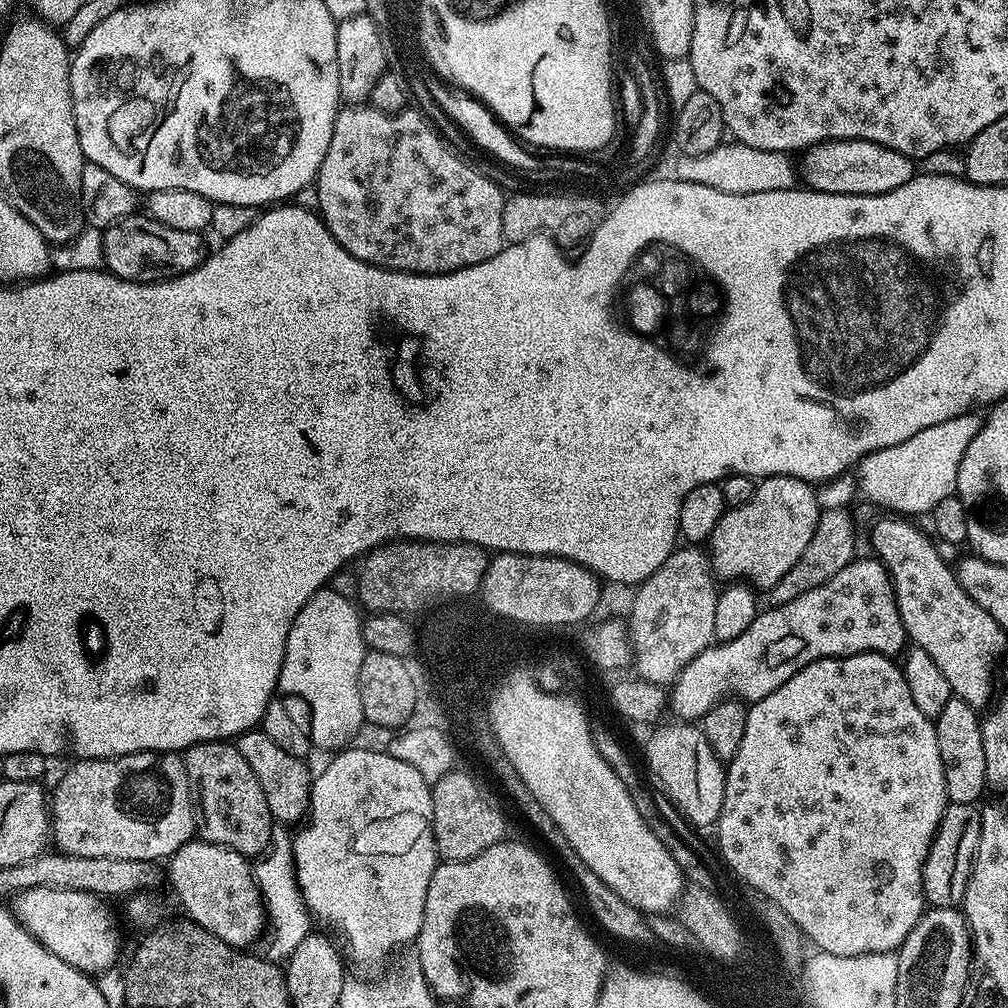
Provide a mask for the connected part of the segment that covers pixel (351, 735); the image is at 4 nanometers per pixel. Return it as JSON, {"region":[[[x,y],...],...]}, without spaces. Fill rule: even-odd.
{"region":[[[332,586],[319,588],[310,598],[310,602],[306,602],[306,606],[302,606],[302,610],[294,618],[290,626],[290,634],[286,638],[286,650],[280,667],[278,688],[283,695],[302,698],[306,706],[310,706],[312,742],[317,749],[340,750],[351,745],[362,723],[358,674],[362,670],[362,658],[366,645],[362,616],[356,613],[357,605],[353,604],[342,593],[335,592]]]}

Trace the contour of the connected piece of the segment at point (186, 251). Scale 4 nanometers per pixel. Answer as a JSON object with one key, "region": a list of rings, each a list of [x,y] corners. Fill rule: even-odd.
{"region":[[[147,214],[123,216],[115,224],[103,229],[104,268],[123,280],[139,280],[145,284],[151,280],[167,280],[170,276],[181,276],[194,270],[206,255],[204,236],[190,230],[174,230],[174,226],[162,226],[162,222],[151,220]]]}

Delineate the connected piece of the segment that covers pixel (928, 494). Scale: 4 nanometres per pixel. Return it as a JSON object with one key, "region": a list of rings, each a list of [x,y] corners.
{"region":[[[979,411],[963,412],[954,418],[946,418],[946,422],[938,422],[938,426],[926,426],[914,438],[906,438],[906,442],[898,442],[898,446],[890,446],[886,450],[874,450],[861,458],[860,463],[854,469],[854,477],[859,495],[869,500],[878,507],[888,507],[896,514],[903,514],[908,518],[917,518],[923,514],[931,513],[942,498],[953,495],[956,492],[956,479],[958,470],[962,466],[962,454],[966,454],[966,446],[974,442],[978,430],[982,430],[984,416]]]}

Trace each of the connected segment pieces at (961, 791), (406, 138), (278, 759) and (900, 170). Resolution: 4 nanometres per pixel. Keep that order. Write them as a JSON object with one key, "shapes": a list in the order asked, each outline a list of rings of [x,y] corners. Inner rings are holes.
{"shapes":[[[[954,695],[950,698],[950,702],[946,702],[942,714],[938,714],[938,718],[934,722],[938,734],[938,750],[942,750],[942,766],[946,774],[946,794],[949,804],[976,804],[979,796],[988,788],[980,722],[981,717],[978,715],[977,709],[970,707],[966,702],[962,702],[962,698]]],[[[344,106],[340,111],[336,113],[334,118],[334,134],[330,138],[330,146],[326,150],[326,158],[322,158],[322,166],[316,172],[316,178],[314,181],[314,189],[317,194],[317,202],[315,207],[318,209],[318,215],[321,220],[324,221],[324,225],[330,230],[330,234],[335,238],[346,251],[353,256],[356,260],[366,260],[370,264],[376,264],[380,268],[389,268],[391,272],[413,272],[414,274],[422,274],[423,276],[437,276],[438,274],[446,274],[447,272],[453,272],[454,270],[462,270],[463,268],[469,268],[470,266],[478,266],[478,262],[486,262],[490,258],[494,258],[494,254],[498,254],[506,246],[504,239],[504,231],[502,230],[502,210],[504,209],[504,201],[506,199],[505,193],[500,193],[500,188],[491,180],[488,176],[483,176],[476,168],[471,168],[464,160],[459,160],[455,156],[453,149],[449,145],[445,144],[443,136],[436,131],[432,126],[432,121],[424,115],[423,112],[417,110],[415,107],[409,106],[404,109],[403,112],[396,112],[393,116],[387,116],[382,110],[373,108],[371,106]]],[[[263,730],[243,732],[235,737],[234,743],[238,754],[246,758],[250,770],[254,770],[254,778],[258,778],[258,786],[262,786],[262,794],[266,794],[266,806],[270,810],[273,821],[284,826],[299,825],[308,815],[308,803],[312,793],[313,773],[308,773],[305,761],[294,754],[286,754],[282,746],[278,746]]],[[[828,140],[803,153],[802,180],[813,192],[837,192],[851,196],[882,194],[910,182],[917,175],[913,157],[898,154],[869,140]]]]}

